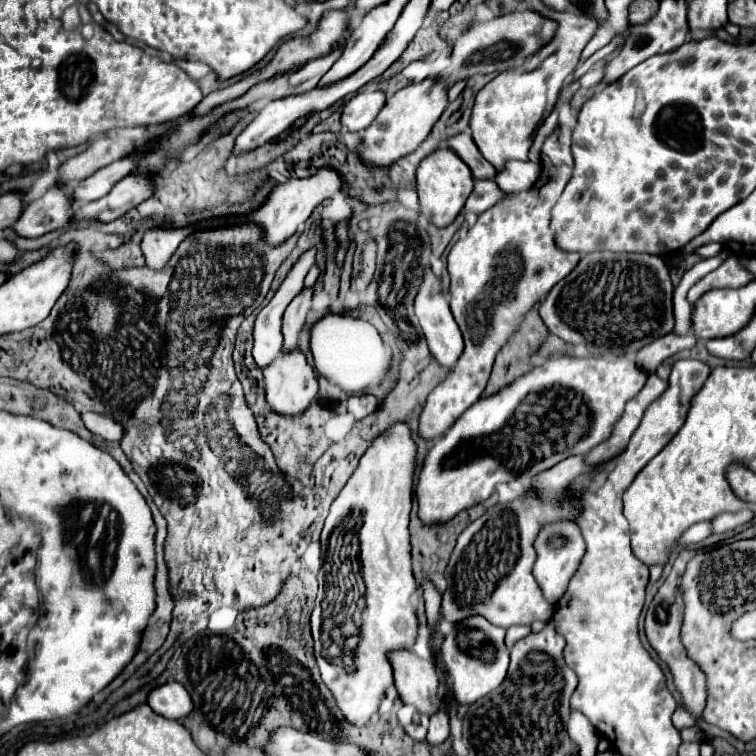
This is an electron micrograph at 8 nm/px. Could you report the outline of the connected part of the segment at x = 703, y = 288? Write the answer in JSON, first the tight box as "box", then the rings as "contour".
{"box":[687,256,753,306],"contour":[[[729,256],[715,272],[711,272],[705,278],[697,280],[689,288],[687,300],[691,302],[691,306],[695,306],[695,302],[703,296],[703,292],[709,292],[713,288],[741,288],[741,286],[745,286],[751,280],[753,280],[753,276],[747,270],[741,268],[737,258]]]}

